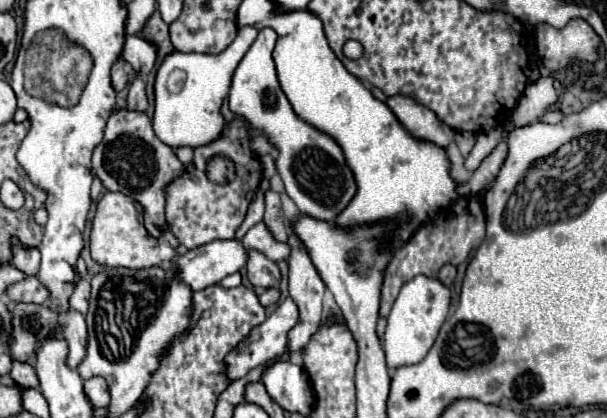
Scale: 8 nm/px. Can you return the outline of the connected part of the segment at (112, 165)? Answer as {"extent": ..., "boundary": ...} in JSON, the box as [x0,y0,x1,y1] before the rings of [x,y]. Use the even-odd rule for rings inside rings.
{"extent":[93,109,183,237],"boundary":[[[113,109],[103,139],[93,151],[93,175],[101,179],[107,191],[121,191],[139,201],[145,209],[149,233],[159,237],[159,229],[165,227],[163,187],[183,173],[183,163],[169,145],[157,139],[151,119],[143,111]]]}

